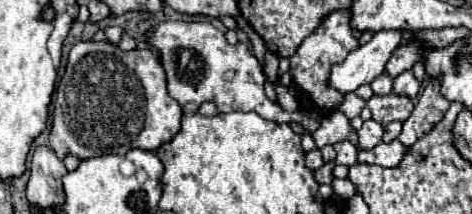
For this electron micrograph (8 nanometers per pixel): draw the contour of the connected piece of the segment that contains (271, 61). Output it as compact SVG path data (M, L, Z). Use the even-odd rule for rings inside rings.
M267 52L267 54L265 54L265 60L263 60L263 66L265 66L267 80L269 80L271 84L277 80L277 64L279 64L279 58L277 58L273 52Z

